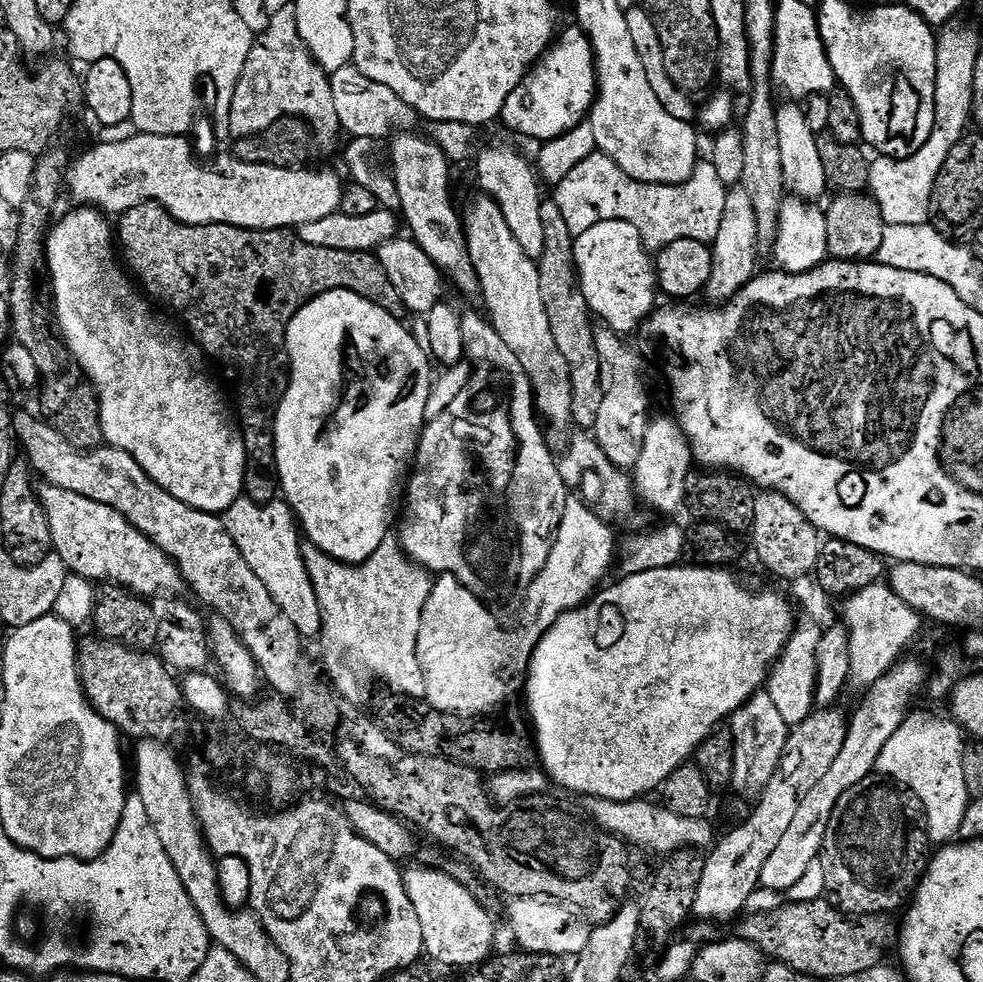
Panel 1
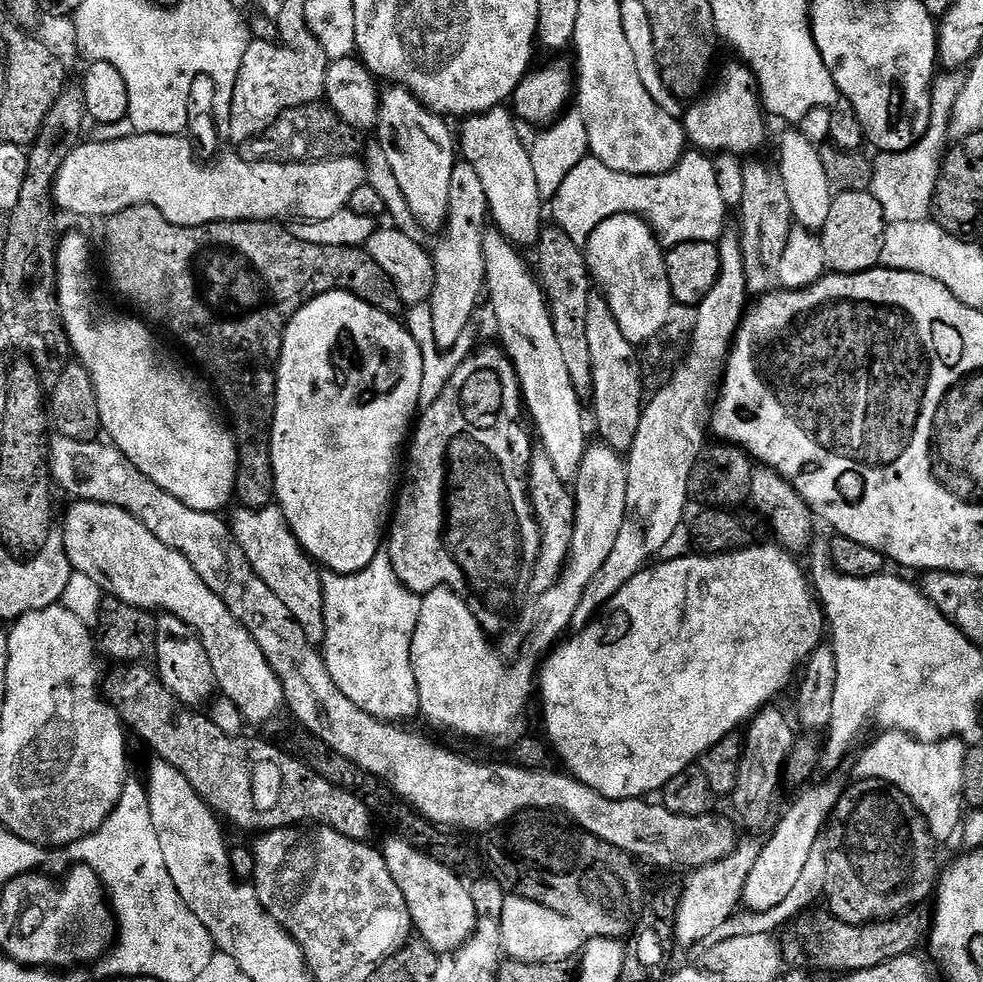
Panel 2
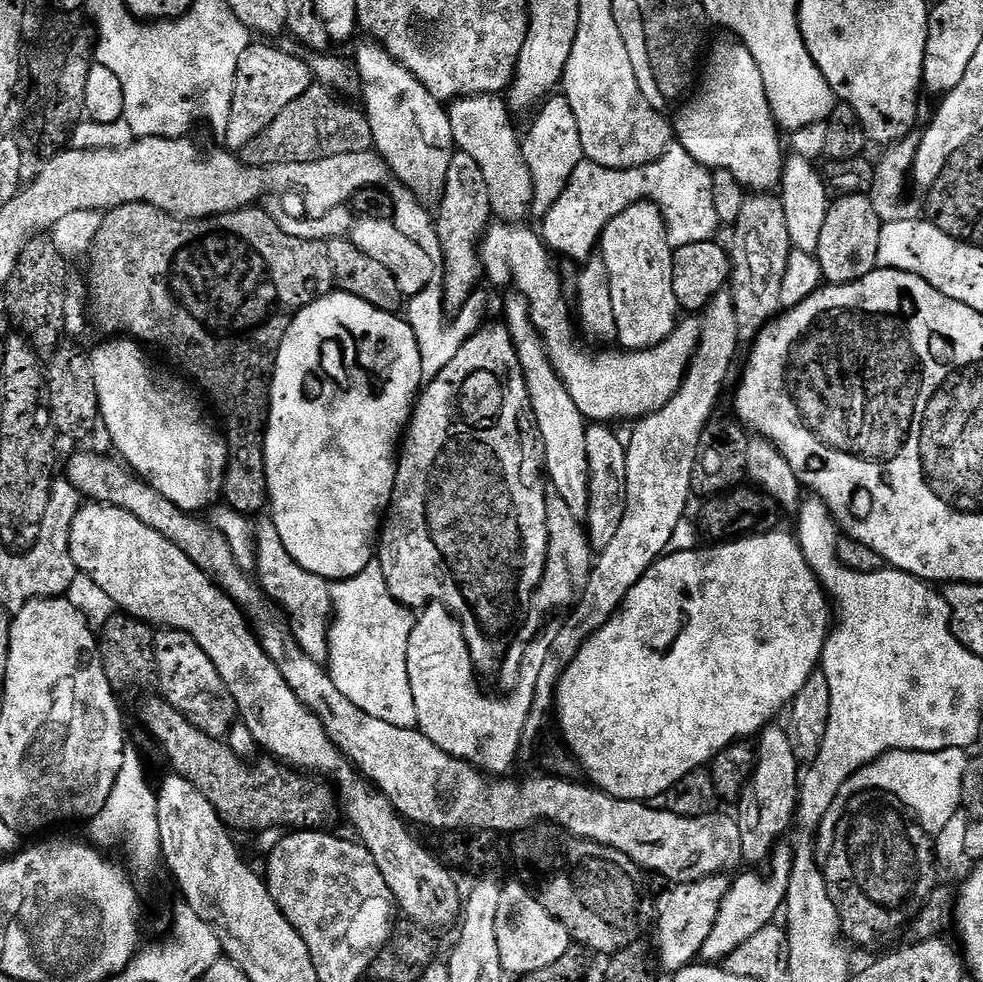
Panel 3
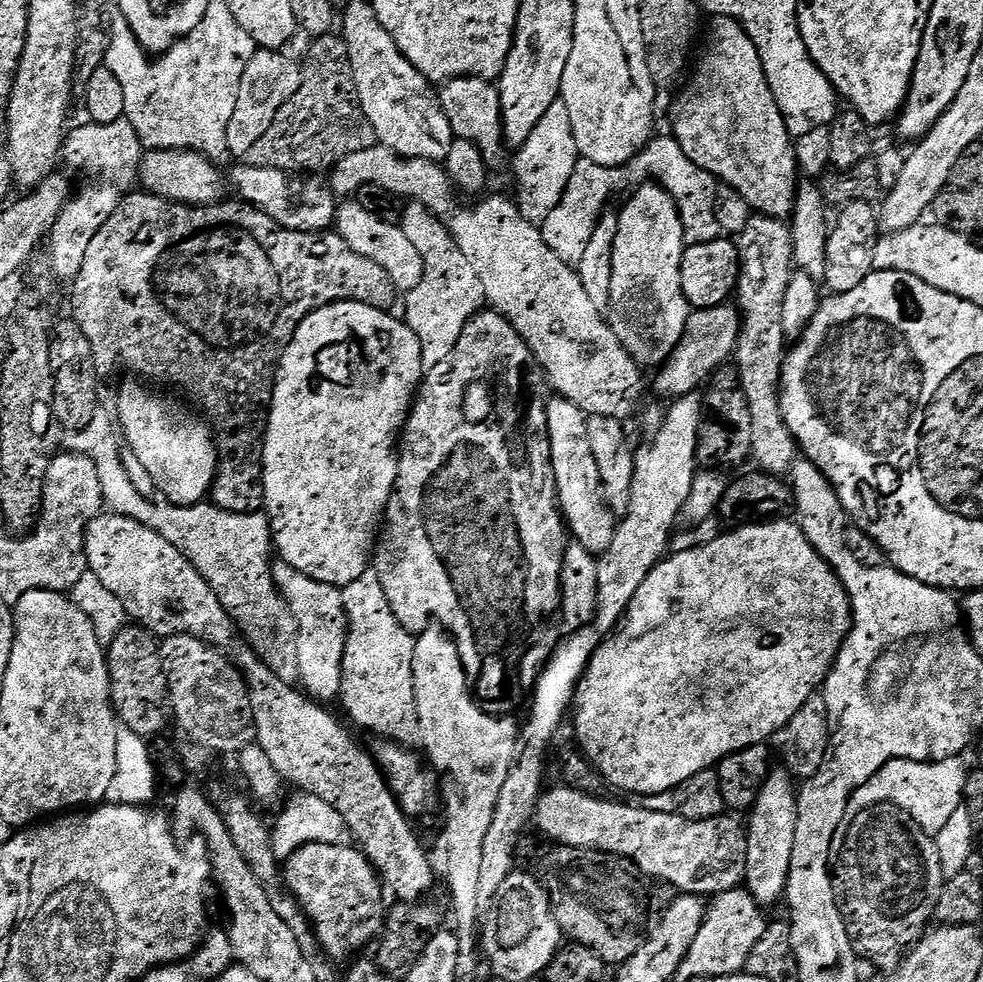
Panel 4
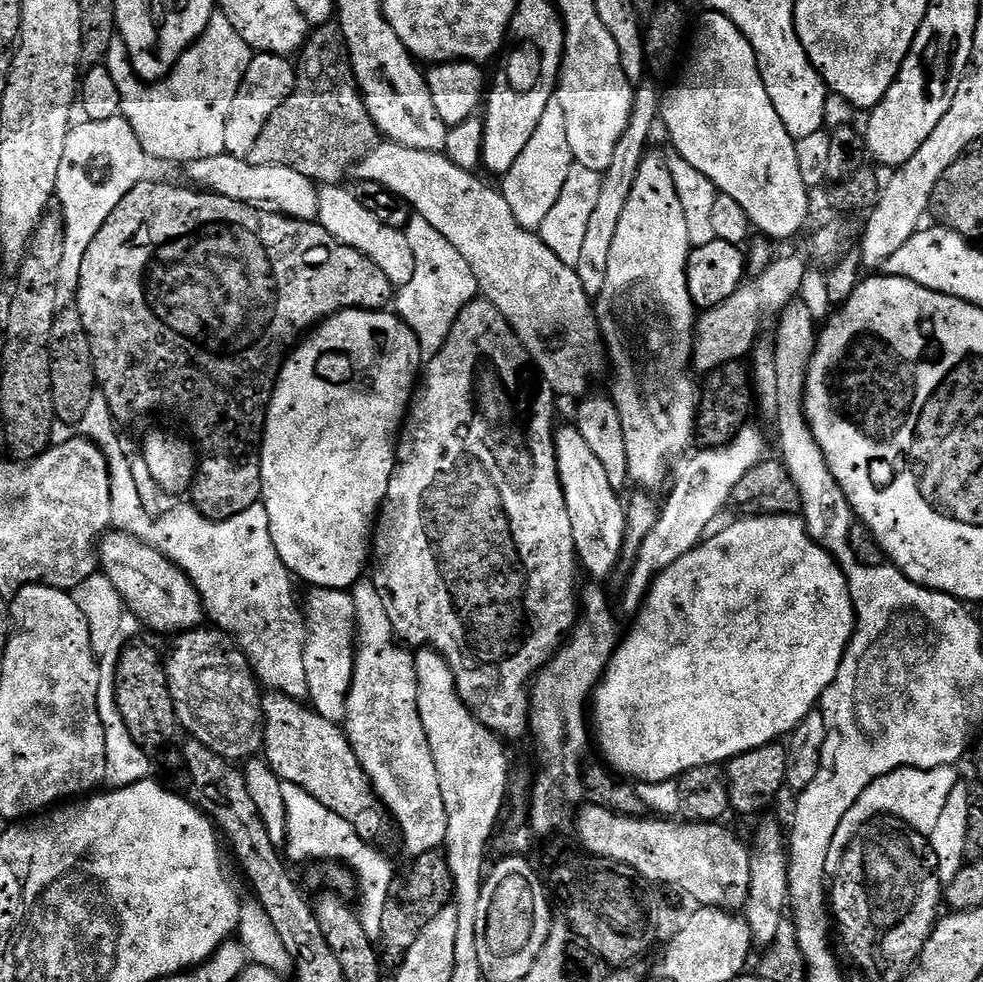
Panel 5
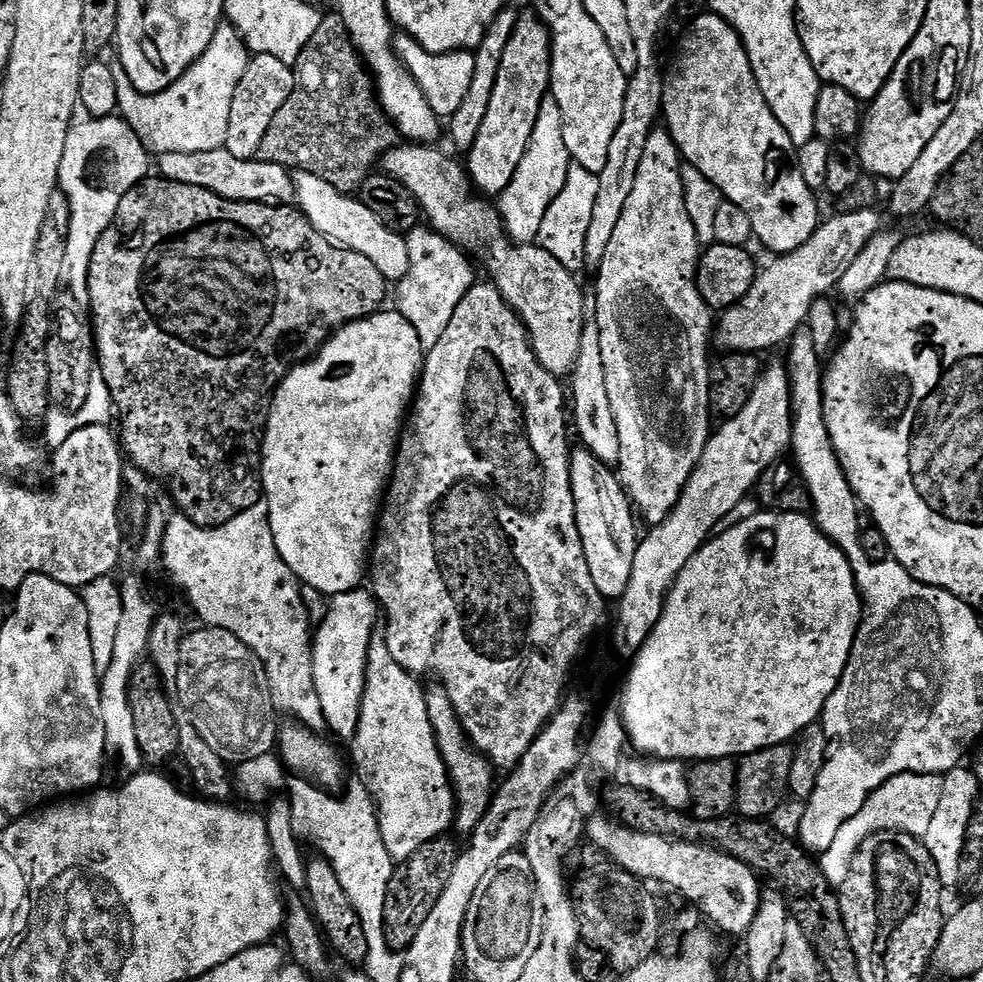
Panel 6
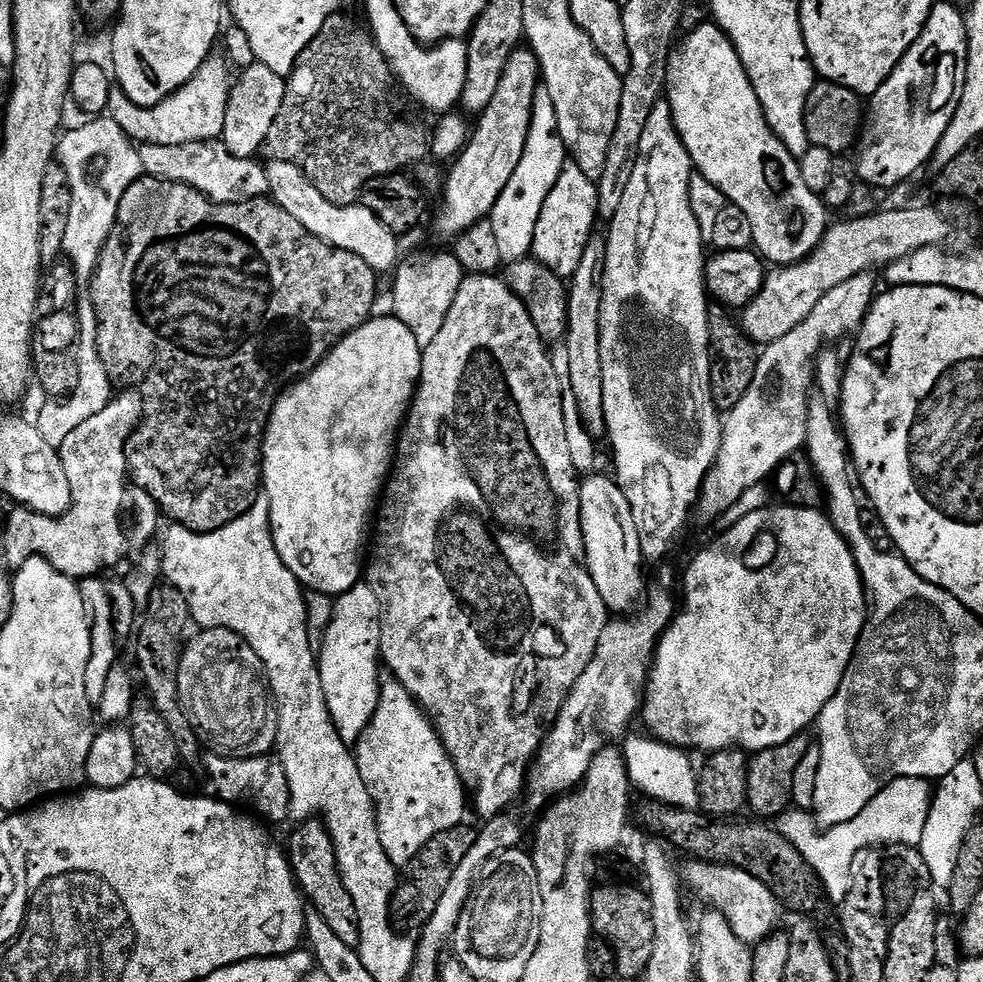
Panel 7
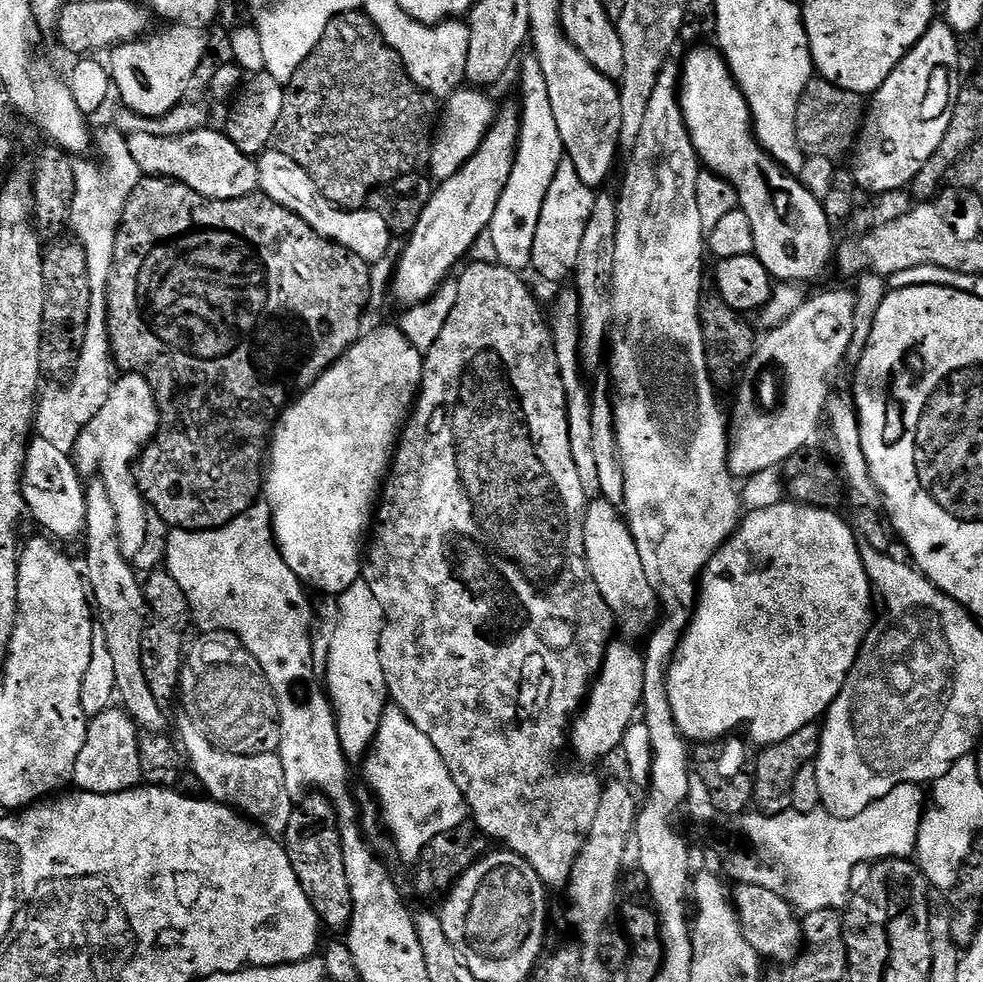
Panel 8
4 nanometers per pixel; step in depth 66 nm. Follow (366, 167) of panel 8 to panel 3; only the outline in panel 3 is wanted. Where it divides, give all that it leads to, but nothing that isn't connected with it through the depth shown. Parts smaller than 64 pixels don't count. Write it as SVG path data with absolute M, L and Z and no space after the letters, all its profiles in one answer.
M327 87L308 88L297 100L290 102L290 106L258 134L258 138L250 138L250 142L239 149L240 163L251 168L276 168L280 164L309 164L338 154L373 151L367 116L357 105L355 108L347 102Z

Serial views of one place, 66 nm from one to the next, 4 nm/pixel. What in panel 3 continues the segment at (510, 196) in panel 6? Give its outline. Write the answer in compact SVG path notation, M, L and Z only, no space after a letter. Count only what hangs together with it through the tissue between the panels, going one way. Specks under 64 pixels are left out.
M556 94L545 100L535 116L536 121L533 122L528 137L523 137L522 147L524 161L532 179L531 215L542 218L548 213L550 206L554 206L554 202L562 198L562 190L566 190L574 170L584 159L584 151L582 138L578 134L578 122L574 122L574 110L570 110L570 104L564 95Z

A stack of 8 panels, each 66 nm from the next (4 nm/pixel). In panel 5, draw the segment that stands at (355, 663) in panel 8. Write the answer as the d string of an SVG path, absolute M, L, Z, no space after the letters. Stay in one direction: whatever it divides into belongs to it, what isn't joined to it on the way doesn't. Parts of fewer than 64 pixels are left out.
M313 587L312 592L308 596L308 601L305 599L302 604L304 613L304 623L306 625L306 686L308 687L308 700L310 706L322 718L326 718L326 722L334 722L335 724L343 725L346 718L346 706L348 705L348 691L352 685L352 675L354 674L354 662L356 661L356 611L354 610L354 598L351 591L343 588L317 588Z

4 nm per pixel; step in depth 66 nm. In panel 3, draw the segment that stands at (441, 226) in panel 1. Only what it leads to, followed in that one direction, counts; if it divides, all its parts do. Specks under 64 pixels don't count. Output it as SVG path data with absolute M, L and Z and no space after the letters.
M367 42L357 50L354 56L355 69L359 73L359 87L364 94L362 111L370 122L372 146L374 151L388 163L388 171L399 183L404 184L414 195L427 206L439 205L444 196L446 174L450 171L450 158L457 152L454 134L450 130L450 118L447 107L394 59L378 43Z

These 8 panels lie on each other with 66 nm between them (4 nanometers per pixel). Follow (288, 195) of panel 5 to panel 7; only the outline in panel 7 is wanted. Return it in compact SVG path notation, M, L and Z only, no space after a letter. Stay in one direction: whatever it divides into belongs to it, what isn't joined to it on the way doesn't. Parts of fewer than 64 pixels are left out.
M220 140L190 142L186 146L154 146L153 144L145 144L139 151L144 171L147 175L159 180L169 180L170 182L178 182L179 184L190 186L194 190L198 190L202 195L218 201L219 204L237 204L243 200L259 200L267 197L270 192L267 167L263 163L260 165L259 159L247 160L246 158L238 158L234 154L230 154L228 147Z

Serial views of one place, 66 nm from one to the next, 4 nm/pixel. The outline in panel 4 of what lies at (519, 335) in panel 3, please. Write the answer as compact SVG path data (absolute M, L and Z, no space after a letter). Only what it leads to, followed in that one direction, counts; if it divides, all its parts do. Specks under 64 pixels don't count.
M552 398L552 401L548 404L548 441L546 441L546 447L548 449L548 458L552 465L552 473L554 474L554 482L556 483L556 499L558 501L558 507L564 517L567 529L572 533L576 534L574 536L575 543L581 544L586 551L593 554L601 554L606 552L607 548L610 546L610 542L614 538L616 533L616 525L618 523L617 517L614 515L611 508L604 503L602 499L602 493L600 490L600 475L598 474L598 462L594 462L594 454L590 454L590 438L586 434L586 426L588 425L587 419L582 410L578 410L578 406L574 406L568 400L562 400L559 398Z

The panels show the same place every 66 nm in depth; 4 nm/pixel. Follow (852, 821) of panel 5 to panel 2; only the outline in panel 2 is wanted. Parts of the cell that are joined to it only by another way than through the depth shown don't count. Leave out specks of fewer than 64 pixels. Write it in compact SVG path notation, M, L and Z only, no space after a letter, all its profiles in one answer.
M883 731L880 737L861 754L853 766L856 780L885 780L896 785L914 802L917 810L924 815L932 839L936 842L948 840L957 835L966 816L964 791L962 790L962 762L966 745L963 740L939 740L927 744L915 740L904 732Z

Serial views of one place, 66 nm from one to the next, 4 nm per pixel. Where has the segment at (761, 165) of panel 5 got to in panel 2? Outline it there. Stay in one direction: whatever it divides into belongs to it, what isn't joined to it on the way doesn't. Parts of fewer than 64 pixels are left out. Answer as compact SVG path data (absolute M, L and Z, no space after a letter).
M747 63L728 64L715 77L714 83L685 111L682 117L684 134L689 141L692 140L697 149L708 154L731 154L741 158L747 157L747 152L756 152L764 144L764 118L766 111L761 104L757 79L753 69Z

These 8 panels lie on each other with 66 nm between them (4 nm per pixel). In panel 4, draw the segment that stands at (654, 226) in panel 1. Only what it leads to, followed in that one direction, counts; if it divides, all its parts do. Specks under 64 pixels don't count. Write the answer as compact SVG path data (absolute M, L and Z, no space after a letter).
M659 136L649 140L648 145L633 160L619 168L598 166L583 158L576 163L574 174L570 174L570 182L566 186L566 194L562 194L562 202L558 202L554 210L550 210L542 225L546 246L550 246L550 250L554 250L558 258L562 258L562 262L579 266L582 262L582 250L586 250L586 242L590 242L590 234L594 234L594 226L609 207L608 199L615 192L627 193L649 181L666 189L676 201L676 209L684 227L684 238L688 244L710 242L721 235L716 217L716 177L690 162L675 136Z

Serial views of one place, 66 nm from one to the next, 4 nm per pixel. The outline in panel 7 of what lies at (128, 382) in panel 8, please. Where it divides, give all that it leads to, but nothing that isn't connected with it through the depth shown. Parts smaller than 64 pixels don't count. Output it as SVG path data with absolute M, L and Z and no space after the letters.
M124 390L113 395L112 400L101 413L95 414L67 435L66 442L58 449L62 466L66 466L66 479L70 481L72 504L65 516L44 516L23 506L13 507L4 528L4 556L7 567L15 570L35 556L49 560L54 568L66 574L71 580L84 582L87 576L95 574L99 568L114 566L127 557L127 531L122 510L125 511L125 494L128 487L128 463L126 462L126 442L144 418L144 400L135 390Z

